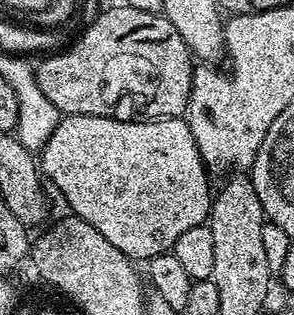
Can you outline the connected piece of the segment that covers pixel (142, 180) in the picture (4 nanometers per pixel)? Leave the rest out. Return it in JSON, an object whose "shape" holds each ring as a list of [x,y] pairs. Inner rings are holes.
{"shape":[[[64,116],[60,125],[50,134],[50,138],[44,143],[44,147],[38,156],[38,164],[46,177],[47,183],[57,188],[64,195],[64,200],[69,204],[71,215],[80,216],[86,222],[94,226],[99,234],[107,239],[111,245],[116,246],[122,254],[128,256],[133,262],[147,262],[152,257],[172,249],[174,242],[185,230],[193,226],[205,223],[209,219],[212,209],[214,188],[208,185],[209,169],[204,166],[204,159],[198,150],[198,142],[194,142],[194,134],[190,134],[190,126],[187,119],[173,118],[170,120],[111,120],[101,116]]]}

